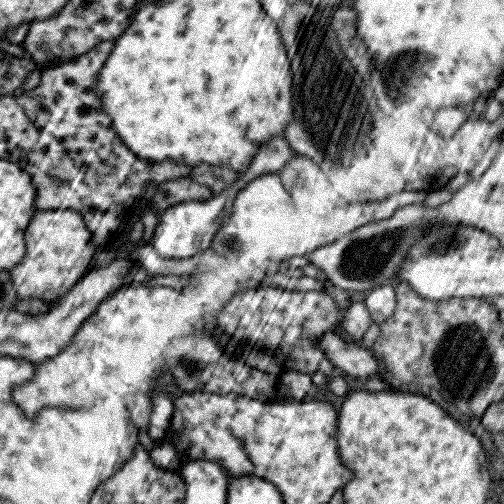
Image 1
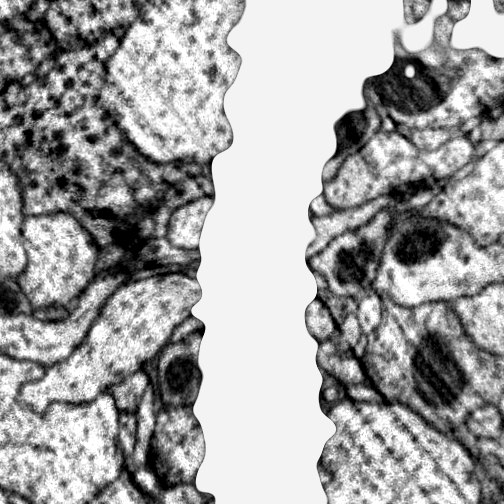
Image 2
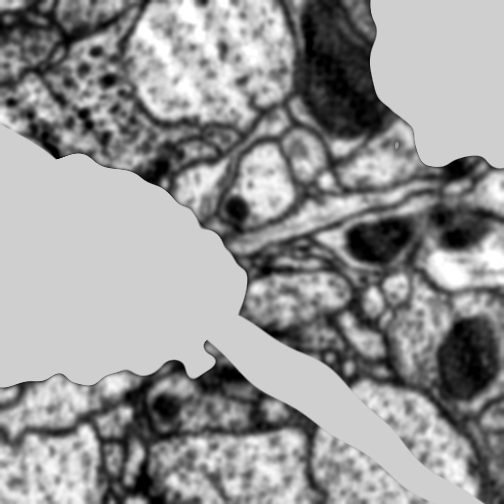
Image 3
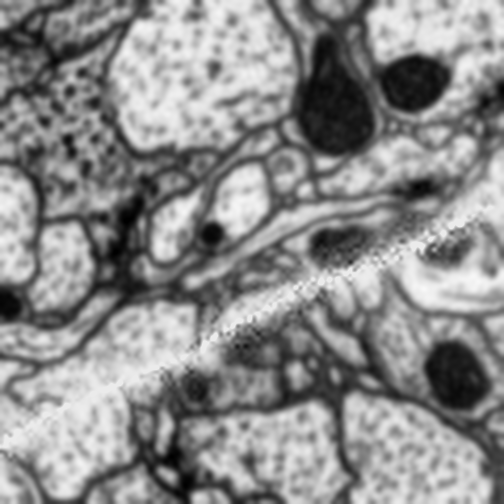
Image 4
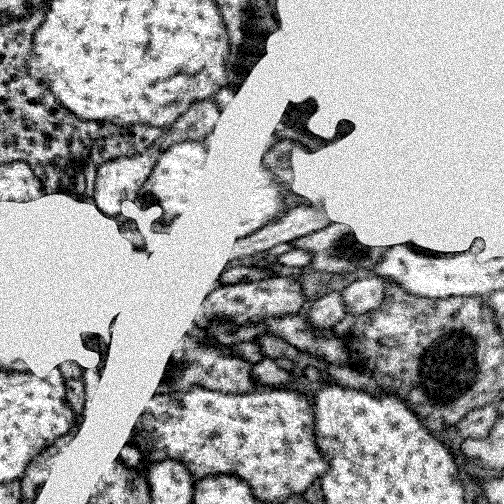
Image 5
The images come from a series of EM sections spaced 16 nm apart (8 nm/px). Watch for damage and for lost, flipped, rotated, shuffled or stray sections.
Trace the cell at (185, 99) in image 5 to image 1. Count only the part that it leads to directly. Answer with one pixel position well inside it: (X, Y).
(204, 73)

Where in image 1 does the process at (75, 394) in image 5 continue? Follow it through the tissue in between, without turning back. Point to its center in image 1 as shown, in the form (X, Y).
(138, 404)

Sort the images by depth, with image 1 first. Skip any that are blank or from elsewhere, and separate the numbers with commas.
1, 3, 4, 2, 5

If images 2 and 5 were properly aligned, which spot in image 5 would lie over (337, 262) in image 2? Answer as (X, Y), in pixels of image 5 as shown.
(334, 242)

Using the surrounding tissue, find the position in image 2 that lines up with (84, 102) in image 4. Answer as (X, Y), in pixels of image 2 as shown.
(82, 98)

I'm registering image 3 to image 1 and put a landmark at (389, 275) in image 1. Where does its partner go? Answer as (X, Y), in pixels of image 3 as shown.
(403, 262)

